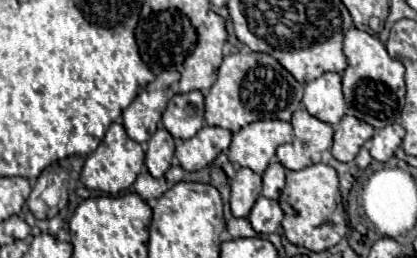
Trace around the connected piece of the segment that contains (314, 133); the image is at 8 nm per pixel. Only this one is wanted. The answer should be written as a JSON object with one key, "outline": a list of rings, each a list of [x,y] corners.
{"outline":[[[297,109],[291,119],[295,139],[289,145],[277,149],[277,157],[283,167],[299,171],[311,163],[321,161],[321,153],[331,149],[333,129],[331,125],[309,115],[305,109]]]}

